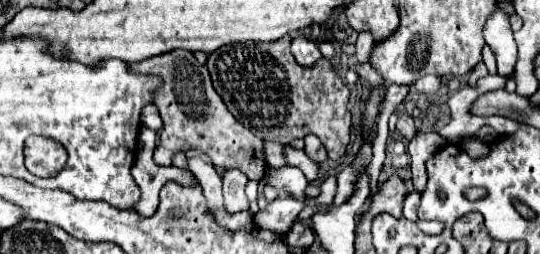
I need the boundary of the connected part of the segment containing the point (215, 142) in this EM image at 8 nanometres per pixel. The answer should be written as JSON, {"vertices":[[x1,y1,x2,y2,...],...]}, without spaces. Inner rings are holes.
{"vertices":[[171,51,167,55,155,55,141,63,131,65,133,71,145,75,163,77,163,91,155,97,155,105,161,111,161,119,167,125,167,137,159,137,153,161,157,165,171,165,171,157,177,151,197,149,211,157,211,163,219,169,241,169,249,179,263,179,267,171,267,159,263,153,265,143,257,139,243,123,239,123,225,107,223,99,211,85,211,77,205,65,199,65,191,51]]}

